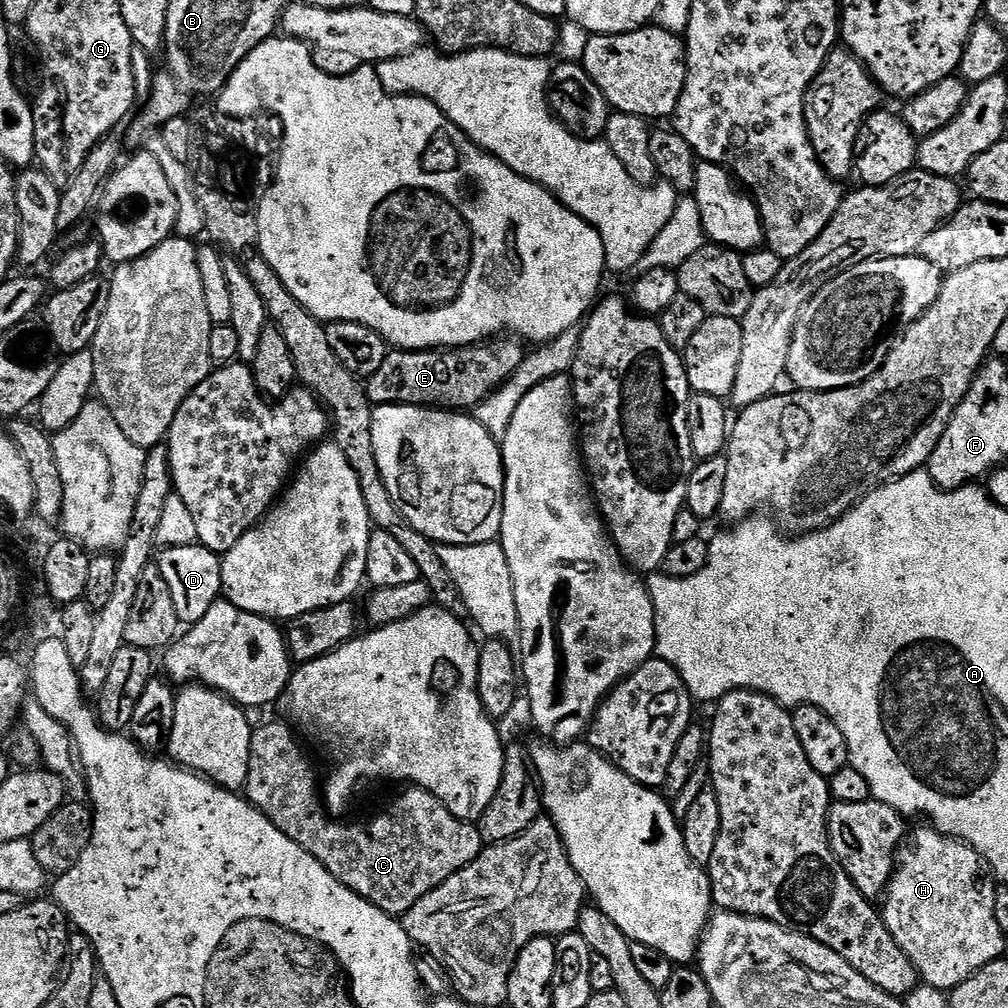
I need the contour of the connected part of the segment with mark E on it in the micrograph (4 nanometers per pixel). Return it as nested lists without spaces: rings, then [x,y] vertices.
[[[496,338],[470,348],[389,351],[386,362],[382,362],[382,370],[367,377],[368,397],[373,406],[419,404],[445,410],[475,409],[523,363],[526,352],[519,346],[515,339]]]

